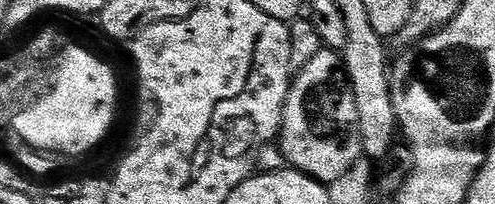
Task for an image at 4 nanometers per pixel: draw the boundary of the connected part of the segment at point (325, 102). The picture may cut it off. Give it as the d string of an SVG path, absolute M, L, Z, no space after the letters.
M322 49L313 60L293 75L290 91L282 113L280 145L286 157L287 167L307 174L317 182L329 184L337 180L363 157L362 141L360 140L360 124L356 116L356 100L350 87L350 79L346 76L346 67L341 53Z

